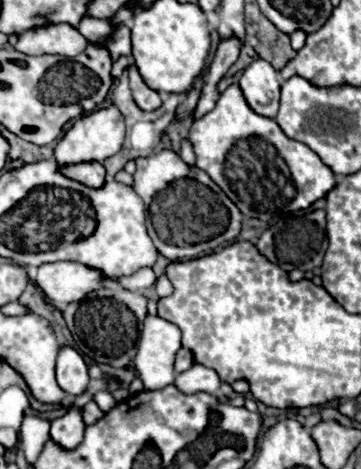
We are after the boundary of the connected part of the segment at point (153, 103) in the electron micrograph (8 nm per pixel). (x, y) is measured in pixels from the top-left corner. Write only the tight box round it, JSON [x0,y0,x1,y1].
[128,63,162,111]

